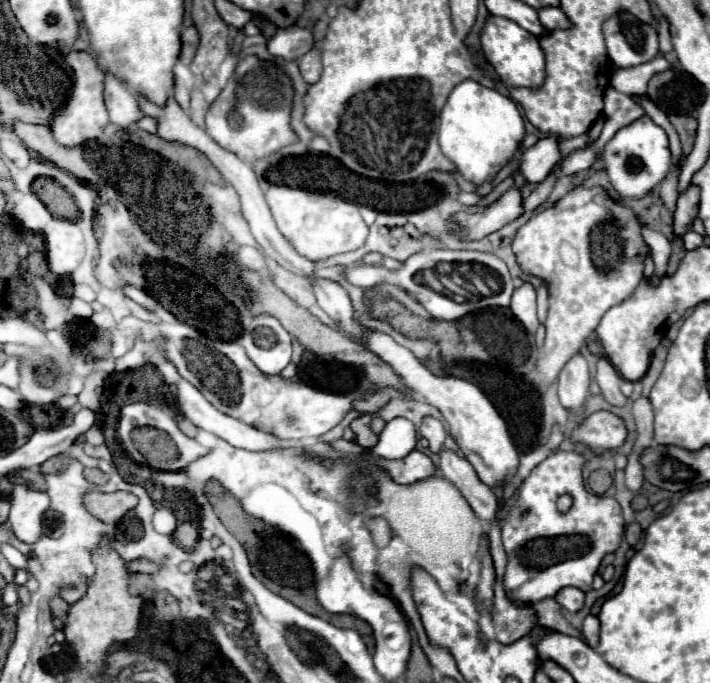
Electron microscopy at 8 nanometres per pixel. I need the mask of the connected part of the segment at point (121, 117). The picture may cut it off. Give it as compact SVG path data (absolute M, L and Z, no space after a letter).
M106 73L106 91L104 91L104 101L110 111L110 121L122 129L128 129L136 125L144 113L140 109L140 103L124 83L120 83L116 77Z

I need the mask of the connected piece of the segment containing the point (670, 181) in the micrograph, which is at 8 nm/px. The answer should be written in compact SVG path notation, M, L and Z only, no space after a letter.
M672 169L668 175L666 175L666 179L658 185L658 189L660 189L660 199L664 201L664 207L668 209L668 213L670 215L674 215L674 211L676 211L676 179L678 179L678 173L680 173L680 169Z

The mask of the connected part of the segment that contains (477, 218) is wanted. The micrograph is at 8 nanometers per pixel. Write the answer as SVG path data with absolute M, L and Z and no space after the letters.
M510 187L498 201L494 201L484 213L468 215L458 213L452 217L462 227L464 239L482 239L492 231L502 229L506 223L518 219L524 213L522 191L518 187Z

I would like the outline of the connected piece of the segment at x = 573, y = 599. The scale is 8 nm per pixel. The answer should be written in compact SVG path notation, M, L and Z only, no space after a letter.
M564 587L564 589L556 595L556 601L558 601L562 607L566 607L570 613L576 613L576 611L580 611L580 609L584 607L584 597L586 597L584 591L580 591L580 589L576 589L576 587Z

